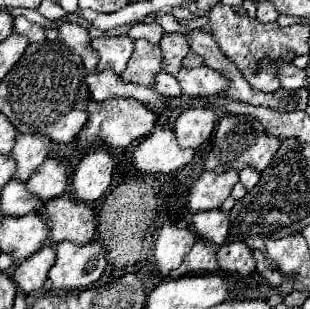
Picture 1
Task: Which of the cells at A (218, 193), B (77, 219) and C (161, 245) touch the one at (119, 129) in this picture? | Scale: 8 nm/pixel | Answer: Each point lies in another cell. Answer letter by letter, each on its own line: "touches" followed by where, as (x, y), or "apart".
A: apart
B: apart
C: apart

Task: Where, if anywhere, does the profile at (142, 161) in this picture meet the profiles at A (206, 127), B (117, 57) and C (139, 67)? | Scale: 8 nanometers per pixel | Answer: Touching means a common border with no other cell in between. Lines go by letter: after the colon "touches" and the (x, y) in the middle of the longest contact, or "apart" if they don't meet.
A: touches (179, 143)
B: apart
C: apart

